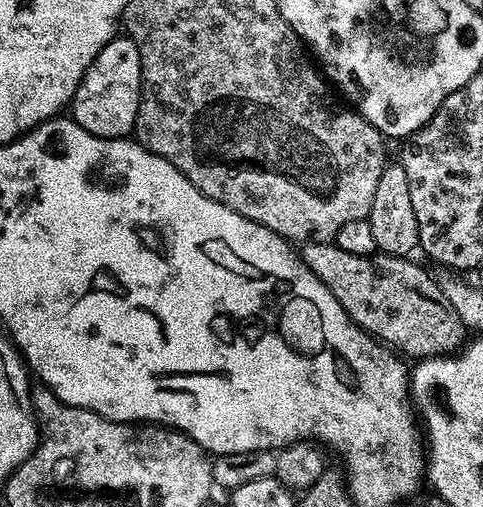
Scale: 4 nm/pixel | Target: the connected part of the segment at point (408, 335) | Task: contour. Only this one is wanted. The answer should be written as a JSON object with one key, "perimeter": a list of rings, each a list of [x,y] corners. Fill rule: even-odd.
{"perimeter":[[[335,242],[305,243],[302,258],[304,265],[316,274],[326,289],[330,289],[338,305],[346,309],[362,331],[403,353],[409,360],[451,355],[465,346],[466,330],[458,313],[443,295],[437,280],[428,276],[418,264],[411,263],[411,258],[383,253],[342,253]]]}

